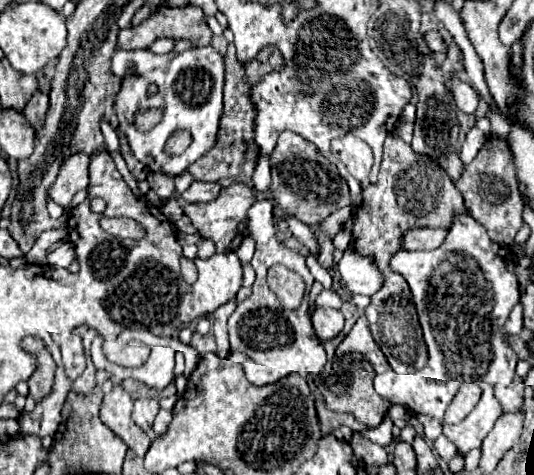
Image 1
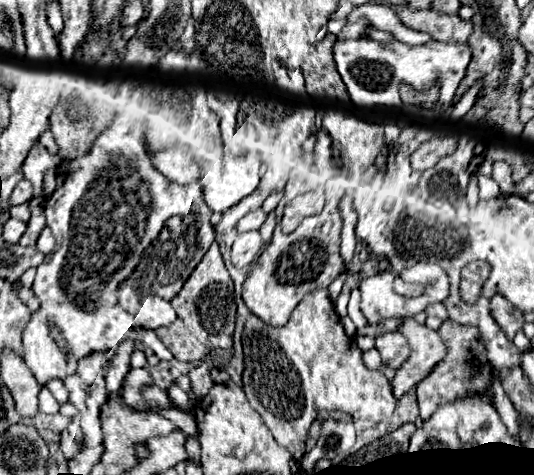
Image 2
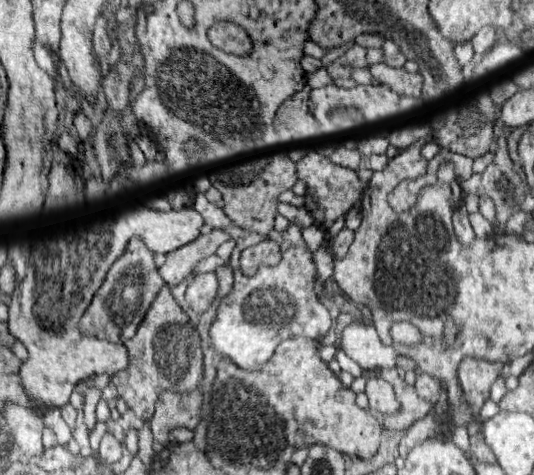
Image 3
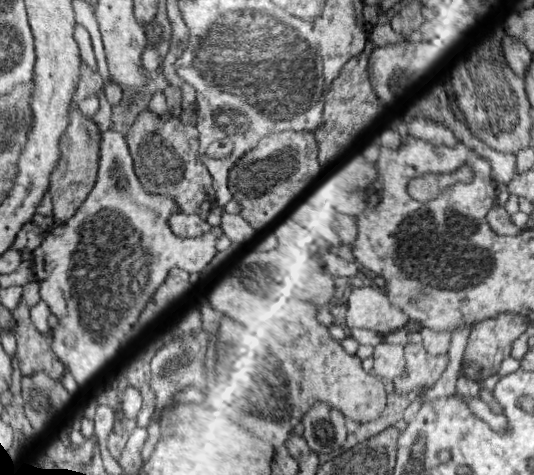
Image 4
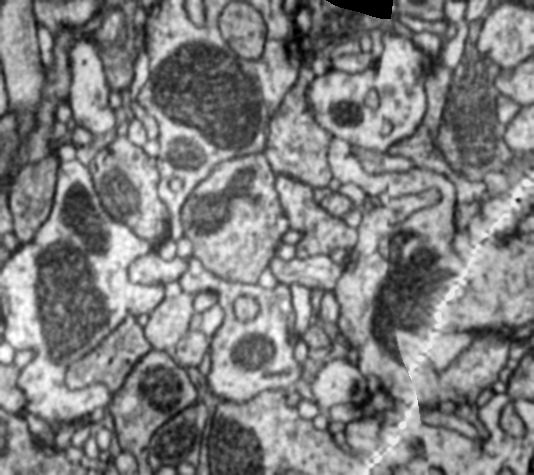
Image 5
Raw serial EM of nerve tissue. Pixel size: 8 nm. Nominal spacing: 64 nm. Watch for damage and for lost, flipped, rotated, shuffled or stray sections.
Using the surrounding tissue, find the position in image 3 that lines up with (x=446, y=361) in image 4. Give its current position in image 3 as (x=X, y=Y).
(x=433, y=401)

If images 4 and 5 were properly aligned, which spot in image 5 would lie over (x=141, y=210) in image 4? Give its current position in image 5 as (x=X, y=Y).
(x=100, y=244)

